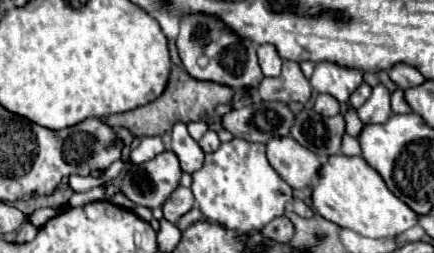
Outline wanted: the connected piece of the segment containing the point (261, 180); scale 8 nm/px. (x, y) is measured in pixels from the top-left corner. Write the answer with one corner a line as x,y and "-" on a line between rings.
232,138
220,144
216,152
206,154
204,166
192,174
192,192
198,208
210,222
224,224
238,232
264,228
274,218
282,216
286,204
292,202
292,188
270,166
266,146
244,138

